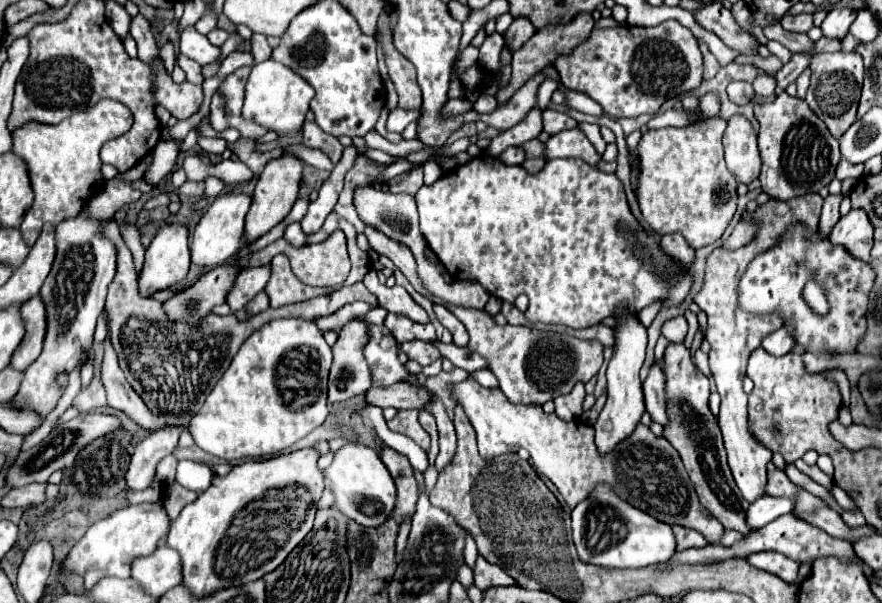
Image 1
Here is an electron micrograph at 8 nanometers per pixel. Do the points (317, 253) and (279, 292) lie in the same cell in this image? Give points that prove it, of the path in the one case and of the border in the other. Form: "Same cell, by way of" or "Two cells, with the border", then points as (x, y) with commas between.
Two cells, with the border (271, 263), (274, 256), (284, 253), (289, 258), (292, 272), (304, 284), (320, 287)

